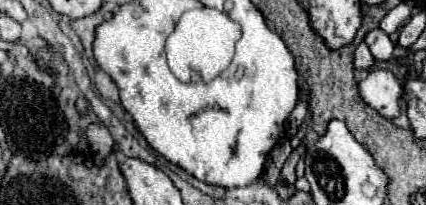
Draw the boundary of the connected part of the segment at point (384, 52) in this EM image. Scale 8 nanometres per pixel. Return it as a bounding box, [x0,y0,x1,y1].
[365,28,393,60]

